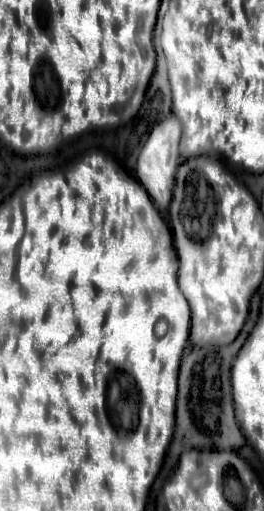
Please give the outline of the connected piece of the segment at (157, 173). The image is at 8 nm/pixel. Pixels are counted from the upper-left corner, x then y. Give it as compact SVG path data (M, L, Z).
M169 115L167 119L159 121L153 127L153 131L149 132L149 137L141 149L139 159L137 159L137 169L135 169L137 179L147 189L147 193L151 195L151 199L159 211L165 211L167 205L171 203L175 173L179 167L179 137L181 137L179 119L175 115Z

